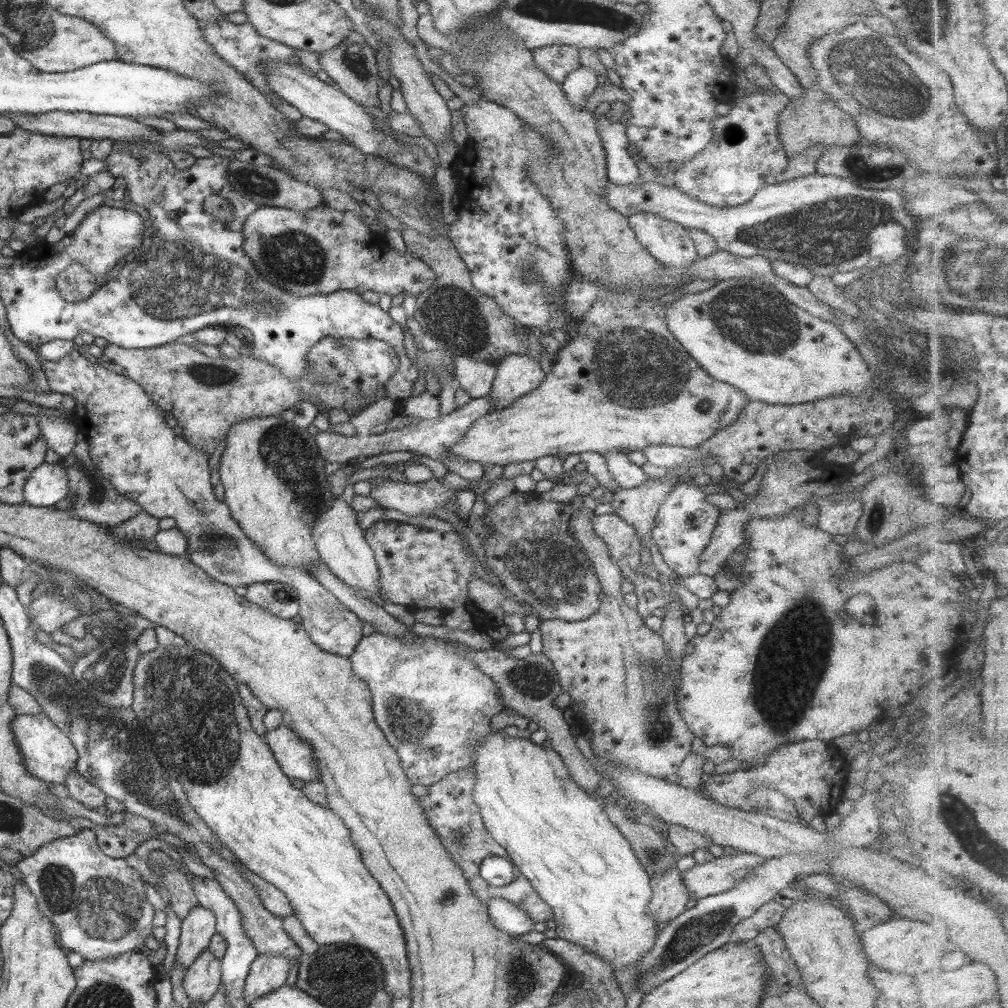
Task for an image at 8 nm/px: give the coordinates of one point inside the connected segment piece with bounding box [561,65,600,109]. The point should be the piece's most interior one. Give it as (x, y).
(580, 83)

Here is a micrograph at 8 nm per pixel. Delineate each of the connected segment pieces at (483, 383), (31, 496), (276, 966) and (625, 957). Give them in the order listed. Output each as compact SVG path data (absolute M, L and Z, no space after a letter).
M456 356L454 380L471 399L478 399L492 393L497 367L491 362Z
M42 463L33 470L24 488L25 504L48 507L68 496L68 478L64 467L57 464Z
M260 954L252 962L245 978L243 999L250 1007L257 998L282 988L292 964L279 954Z
M503 728L501 729L501 731L496 732L491 730L484 737L484 741L480 743L480 747L478 747L478 751L476 751L474 759L472 759L472 767L470 767L474 770L474 776L476 776L474 804L480 810L484 826L488 829L491 837L507 850L507 854L518 868L518 872L530 882L536 894L551 908L553 920L556 922L556 934L560 938L597 954L597 956L610 963L614 972L617 972L620 968L625 968L625 966L637 964L641 958L645 958L654 948L658 935L661 934L661 927L664 925L658 924L647 908L649 902L652 900L653 893L650 887L651 879L644 872L645 868L638 858L635 857L634 851L628 840L626 840L626 837L609 820L608 816L604 814L600 803L594 800L590 794L582 791L572 781L568 769L560 761L560 756L556 752L548 748L544 749L540 744L532 743L527 734L520 734L518 737L506 737Z

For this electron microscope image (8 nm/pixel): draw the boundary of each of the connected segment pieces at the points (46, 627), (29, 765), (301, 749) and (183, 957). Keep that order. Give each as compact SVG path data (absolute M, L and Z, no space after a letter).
M59 594L40 595L32 599L27 612L31 622L48 634L62 631L64 624L80 615L75 600L61 600Z
M44 712L40 714L17 715L11 723L15 732L14 740L18 750L22 754L24 766L34 778L41 779L46 783L64 784L70 771L77 769L79 755L72 742Z
M287 724L275 729L267 729L265 742L283 774L290 780L302 780L305 783L318 781L320 770L314 758L315 752L304 743Z
M200 904L195 906L186 918L181 920L176 962L188 969L202 950L209 948L212 936L217 933L216 925L217 918L212 910Z

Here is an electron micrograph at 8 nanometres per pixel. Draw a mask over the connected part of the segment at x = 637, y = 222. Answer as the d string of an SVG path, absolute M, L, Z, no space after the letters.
M634 213L627 217L638 242L656 261L670 268L686 268L698 260L689 231L677 222L652 213Z

